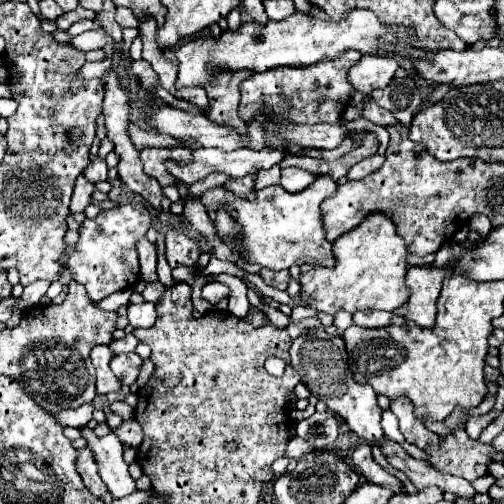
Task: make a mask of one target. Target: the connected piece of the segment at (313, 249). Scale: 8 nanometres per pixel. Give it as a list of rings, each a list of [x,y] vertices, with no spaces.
[[[317,176],[315,182],[303,192],[289,194],[281,186],[269,186],[255,192],[253,200],[241,198],[225,188],[207,190],[201,200],[209,212],[217,208],[217,202],[223,202],[225,210],[241,224],[243,228],[243,252],[245,258],[253,264],[259,264],[269,270],[283,270],[291,266],[311,264],[311,266],[335,266],[331,242],[325,236],[321,202],[327,196],[337,194],[337,182],[331,176]]]

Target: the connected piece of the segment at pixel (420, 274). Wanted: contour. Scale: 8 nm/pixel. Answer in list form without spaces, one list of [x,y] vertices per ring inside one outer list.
[[[411,266],[407,270],[407,286],[411,288],[411,298],[407,302],[409,310],[405,320],[411,320],[421,328],[433,328],[437,312],[435,302],[441,292],[441,282],[447,274],[449,270],[437,266]]]

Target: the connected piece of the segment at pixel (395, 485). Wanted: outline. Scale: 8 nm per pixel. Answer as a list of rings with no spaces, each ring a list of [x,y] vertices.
[[[359,444],[353,454],[351,454],[351,464],[353,464],[353,470],[357,474],[361,474],[367,482],[373,482],[373,484],[379,484],[379,486],[385,486],[389,490],[405,490],[401,480],[393,474],[389,474],[385,468],[381,468],[373,454],[371,454],[371,448],[369,444]]]

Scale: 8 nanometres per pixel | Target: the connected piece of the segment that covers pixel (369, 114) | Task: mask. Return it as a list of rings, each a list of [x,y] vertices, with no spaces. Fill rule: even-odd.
[[[369,100],[369,102],[363,104],[363,112],[361,112],[361,116],[367,118],[369,122],[373,122],[373,124],[379,124],[379,126],[385,126],[385,128],[387,128],[387,126],[395,126],[395,124],[399,124],[397,118],[395,118],[389,110],[377,106],[373,100]]]

